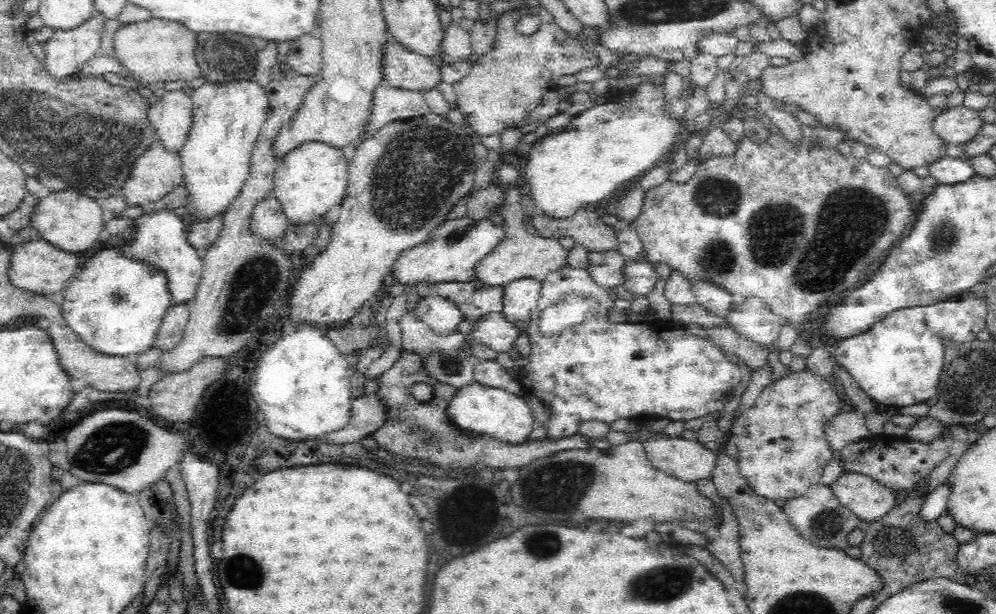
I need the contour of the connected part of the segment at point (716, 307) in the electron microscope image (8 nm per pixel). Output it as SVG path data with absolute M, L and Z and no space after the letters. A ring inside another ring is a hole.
M696 283L691 287L696 305L710 313L710 315L721 319L725 318L728 311L731 310L733 302L736 301L724 289L714 287L710 283Z

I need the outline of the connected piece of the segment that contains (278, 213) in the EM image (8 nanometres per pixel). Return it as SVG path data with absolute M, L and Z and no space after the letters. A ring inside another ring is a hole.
M272 195L262 199L254 207L251 218L251 229L260 237L275 239L288 228L282 207Z

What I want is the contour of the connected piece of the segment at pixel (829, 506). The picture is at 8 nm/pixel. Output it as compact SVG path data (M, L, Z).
M826 485L811 486L804 496L787 499L783 511L787 514L788 523L801 534L801 537L818 548L838 549L843 547L846 537L856 529L859 518L842 507L832 496Z

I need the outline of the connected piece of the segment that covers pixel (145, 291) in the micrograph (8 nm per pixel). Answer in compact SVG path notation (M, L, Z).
M99 248L98 254L90 258L82 270L65 286L58 297L64 322L80 340L96 354L104 356L134 357L146 352L152 346L156 328L164 312L172 305L169 303L164 276L148 266L128 260L117 249Z

